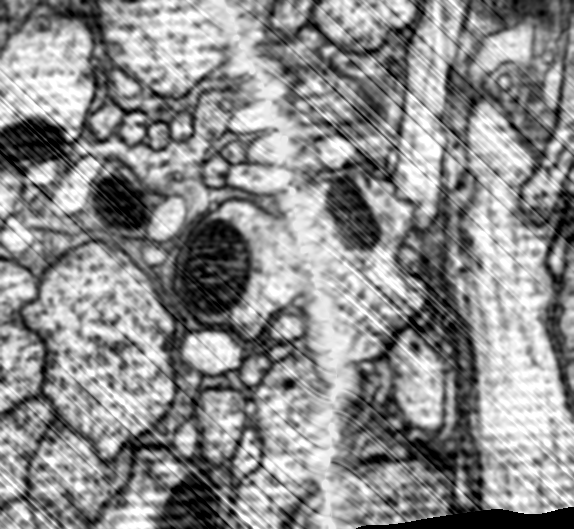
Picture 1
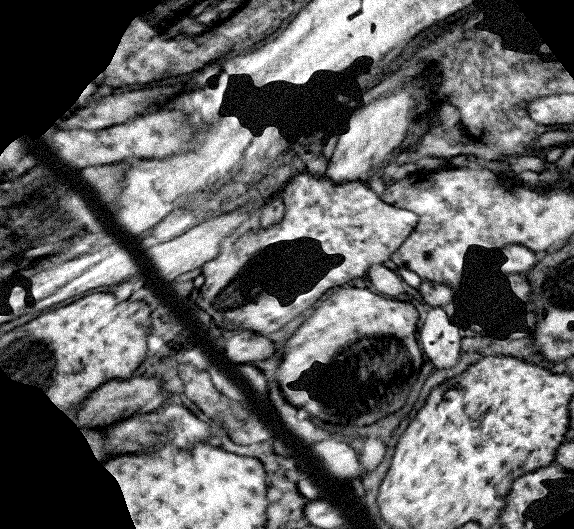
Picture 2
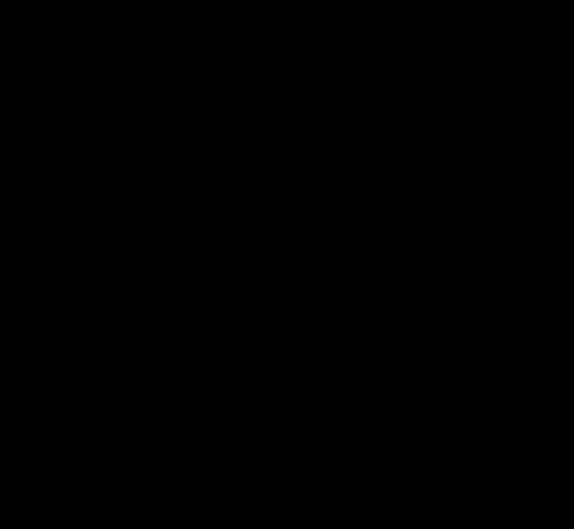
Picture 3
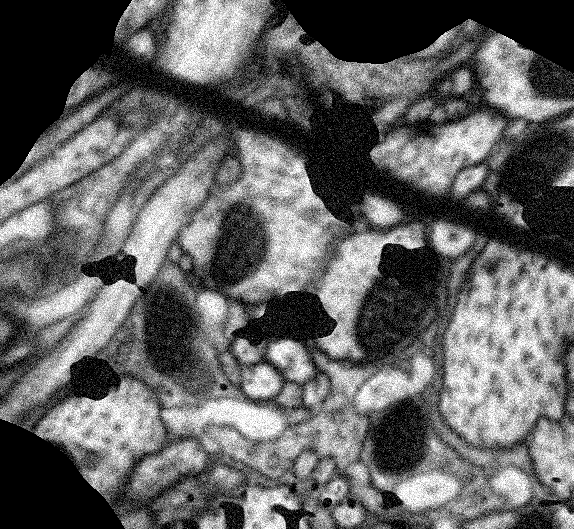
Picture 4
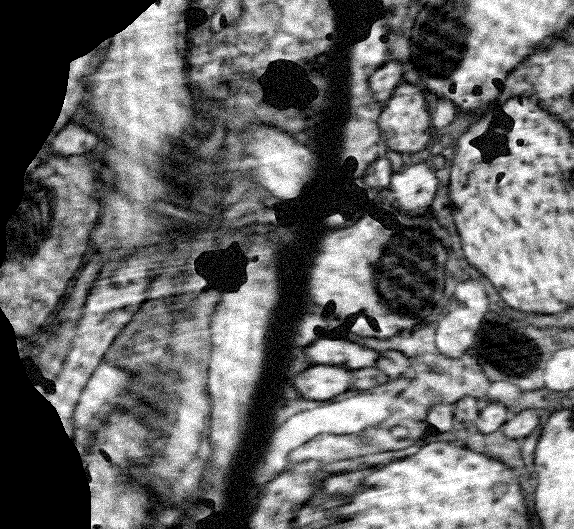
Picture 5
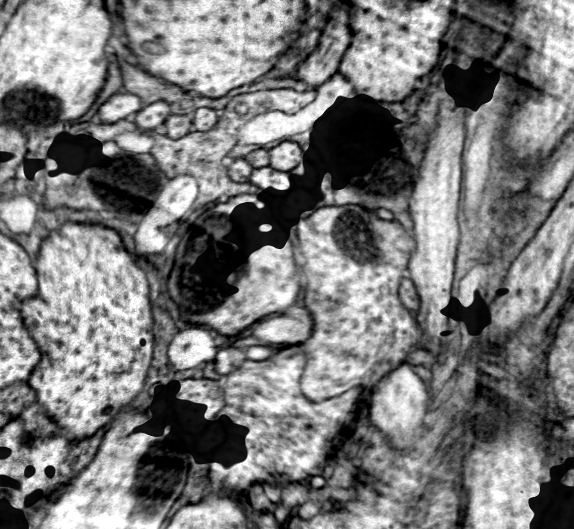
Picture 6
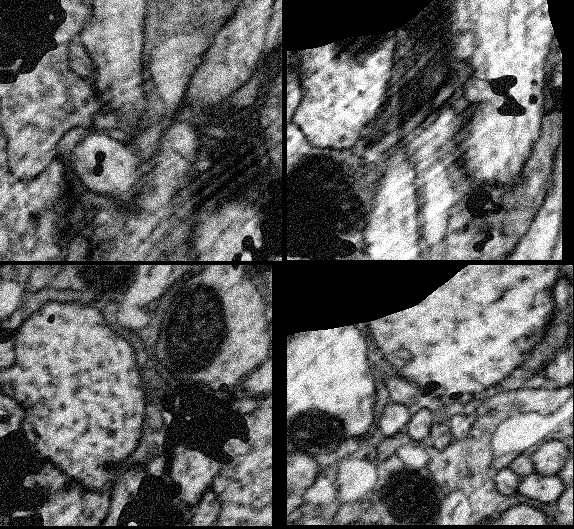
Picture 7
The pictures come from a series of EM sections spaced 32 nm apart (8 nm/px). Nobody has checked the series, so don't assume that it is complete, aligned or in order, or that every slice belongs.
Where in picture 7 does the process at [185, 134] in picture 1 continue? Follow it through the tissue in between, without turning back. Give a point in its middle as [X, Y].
[460, 425]

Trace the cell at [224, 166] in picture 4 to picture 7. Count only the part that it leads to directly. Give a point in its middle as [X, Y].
[80, 62]

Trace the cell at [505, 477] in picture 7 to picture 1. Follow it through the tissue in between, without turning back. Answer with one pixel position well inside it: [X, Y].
[215, 169]

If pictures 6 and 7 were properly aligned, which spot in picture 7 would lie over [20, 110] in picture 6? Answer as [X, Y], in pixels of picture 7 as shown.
[303, 438]

